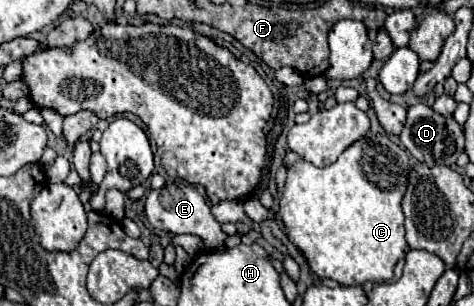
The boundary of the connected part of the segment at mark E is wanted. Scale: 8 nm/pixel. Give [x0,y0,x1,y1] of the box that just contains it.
[144,181,226,249]

